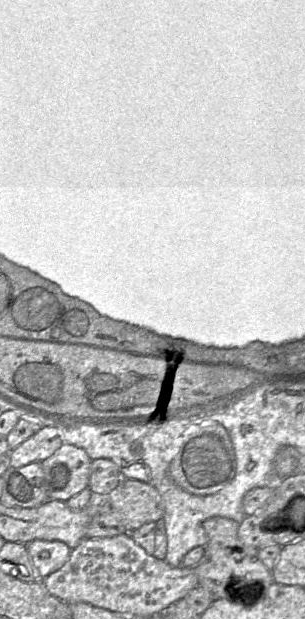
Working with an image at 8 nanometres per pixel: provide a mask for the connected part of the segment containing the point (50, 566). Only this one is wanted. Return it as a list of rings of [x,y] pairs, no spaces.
[[[33,540],[26,545],[31,563],[39,578],[60,569],[69,559],[71,549],[61,541]]]

